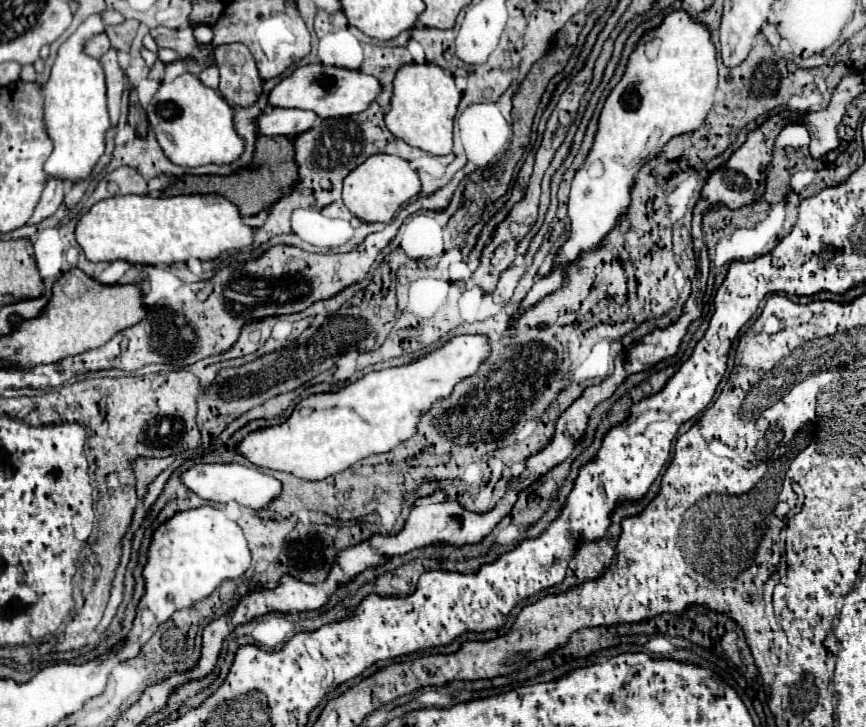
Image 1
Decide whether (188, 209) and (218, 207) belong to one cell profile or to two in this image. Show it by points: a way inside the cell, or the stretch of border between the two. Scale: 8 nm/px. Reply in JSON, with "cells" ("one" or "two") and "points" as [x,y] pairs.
{"cells":"one","points":[[203,214]]}

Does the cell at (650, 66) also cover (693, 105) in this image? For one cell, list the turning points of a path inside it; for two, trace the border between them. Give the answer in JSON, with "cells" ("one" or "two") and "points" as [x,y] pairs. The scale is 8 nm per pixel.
{"cells":"one","points":[[677,79]]}

